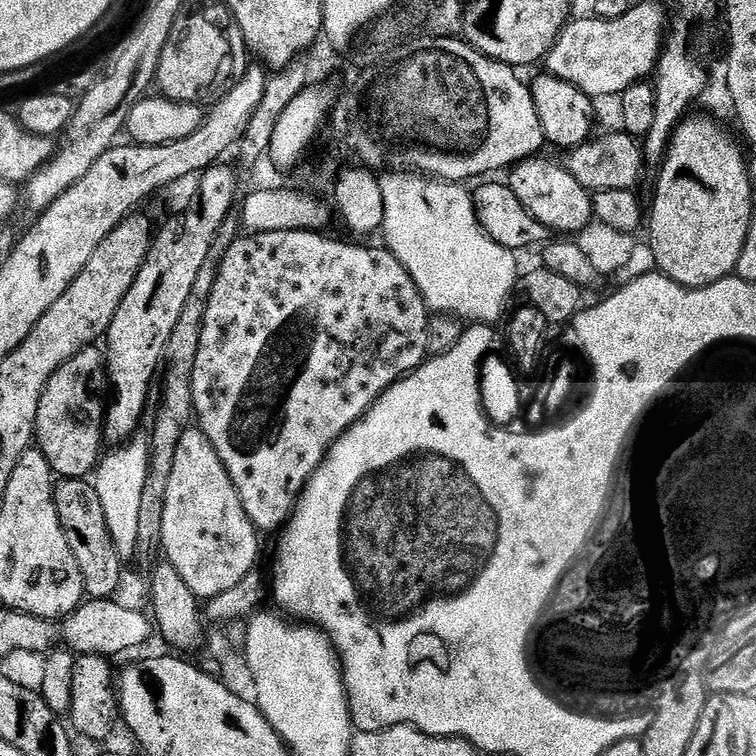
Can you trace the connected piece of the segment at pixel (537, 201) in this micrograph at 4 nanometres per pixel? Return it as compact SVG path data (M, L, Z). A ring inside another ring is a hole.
M528 157L527 160L521 160L515 165L508 174L510 175L509 188L522 202L522 206L526 206L528 213L538 218L543 225L549 228L549 231L558 230L560 232L557 233L568 236L580 233L594 220L591 193L588 193L561 163L557 161L554 163L542 157Z

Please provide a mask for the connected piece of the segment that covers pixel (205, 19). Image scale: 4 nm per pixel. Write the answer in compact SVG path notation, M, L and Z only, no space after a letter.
M223 7L220 8L196 8L193 12L188 10L177 16L170 30L170 38L162 50L162 58L158 62L154 84L159 95L182 103L203 105L204 100L215 101L230 91L246 74L250 53L244 43L244 35L240 27L230 19L229 13Z

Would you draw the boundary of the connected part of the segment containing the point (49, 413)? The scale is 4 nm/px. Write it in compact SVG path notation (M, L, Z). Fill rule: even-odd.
M99 347L81 349L50 378L40 396L40 405L34 425L34 440L46 462L57 477L78 480L87 477L102 459L100 444L104 439L104 412L102 404L92 397L92 379L102 368L102 352Z

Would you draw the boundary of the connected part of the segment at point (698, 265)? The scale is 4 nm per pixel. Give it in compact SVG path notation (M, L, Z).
M696 115L681 120L668 141L668 153L658 168L660 181L656 184L656 197L652 200L652 208L650 204L650 219L646 224L646 228L652 231L650 243L657 259L657 269L683 288L704 288L707 284L729 279L736 271L750 222L754 219L754 181L748 176L746 155L722 125Z

